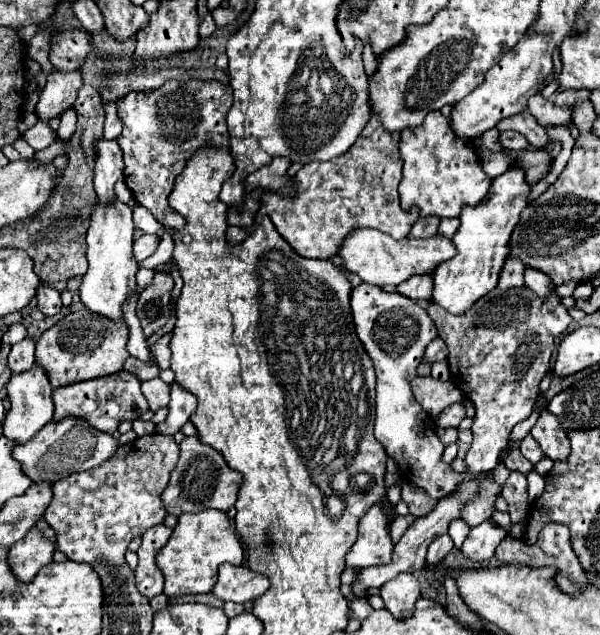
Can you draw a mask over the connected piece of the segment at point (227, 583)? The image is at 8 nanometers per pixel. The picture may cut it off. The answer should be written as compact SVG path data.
M222 563L218 571L218 583L214 587L214 595L224 601L244 603L260 597L270 587L270 581L262 573L250 571L246 565L230 565Z

